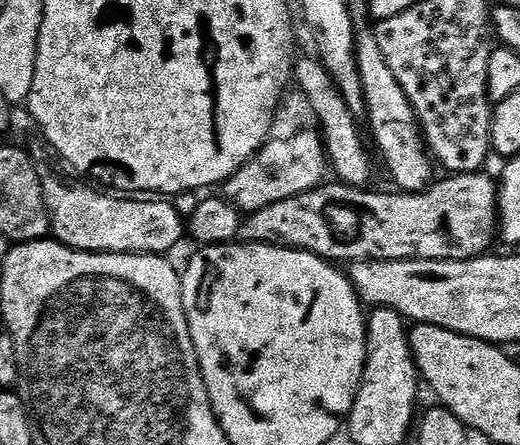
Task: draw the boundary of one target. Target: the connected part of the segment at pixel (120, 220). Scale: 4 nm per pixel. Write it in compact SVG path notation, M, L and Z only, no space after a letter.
M52 165L39 166L40 182L44 192L44 202L48 208L50 233L61 245L69 249L80 249L84 253L155 253L171 254L171 249L184 237L184 221L180 213L168 199L117 199L107 192L99 193L99 188L88 183L67 185L64 177Z

